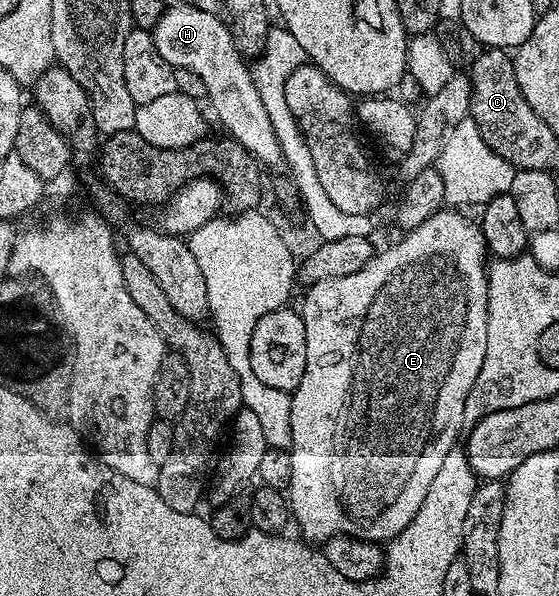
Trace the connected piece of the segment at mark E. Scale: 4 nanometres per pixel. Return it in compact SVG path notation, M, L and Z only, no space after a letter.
M440 211L435 213L431 218L426 219L415 230L409 230L402 234L401 239L396 245L391 245L388 249L380 248L374 257L361 267L361 271L353 271L353 275L341 275L341 279L325 279L321 283L310 286L306 290L307 298L303 301L301 316L305 323L305 375L301 375L301 383L291 393L291 414L289 423L291 424L291 448L289 450L293 459L293 479L289 486L289 508L294 524L299 524L302 540L307 543L322 543L329 540L330 537L355 537L359 541L373 541L376 543L390 543L417 515L421 503L425 503L425 495L429 495L429 487L433 479L437 479L437 471L445 463L447 457L452 456L455 440L460 437L465 429L463 416L465 415L465 403L469 399L469 391L473 391L473 383L477 383L477 375L481 375L481 363L485 363L485 347L489 339L489 323L487 322L487 267L489 264L489 254L487 244L483 238L483 232L480 231L478 224L474 220L470 221L467 217L462 217L459 211Z

